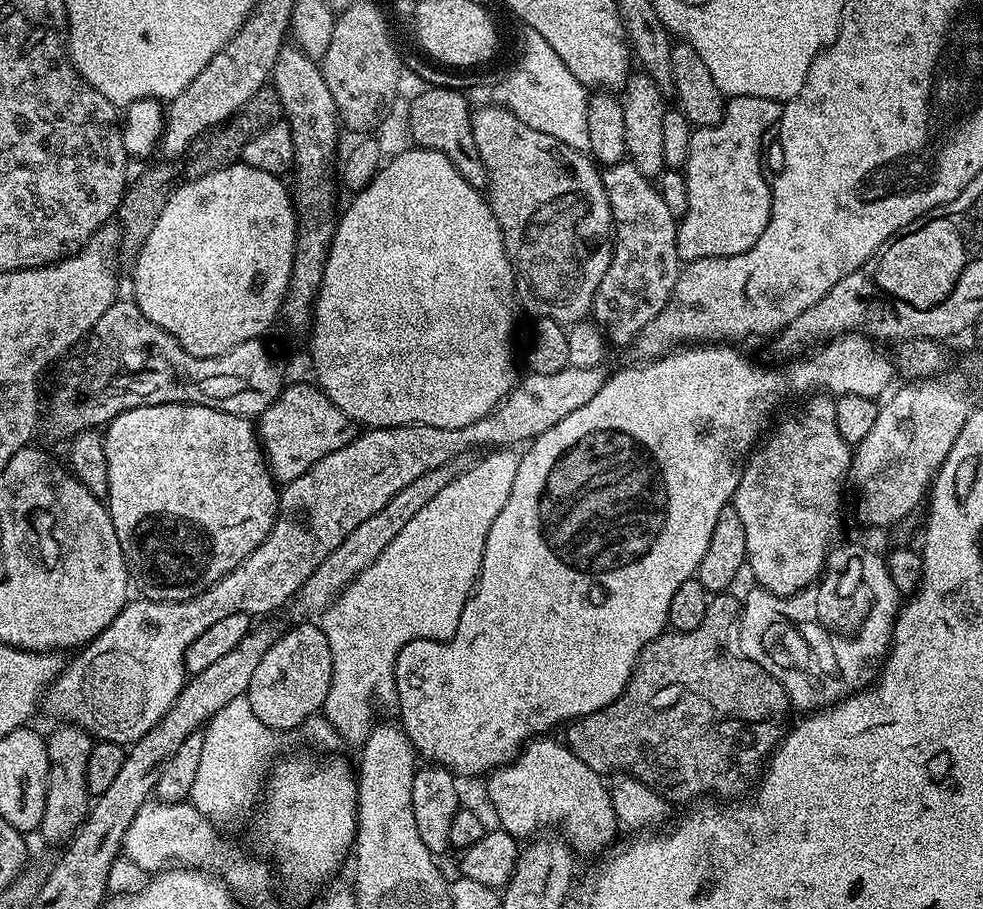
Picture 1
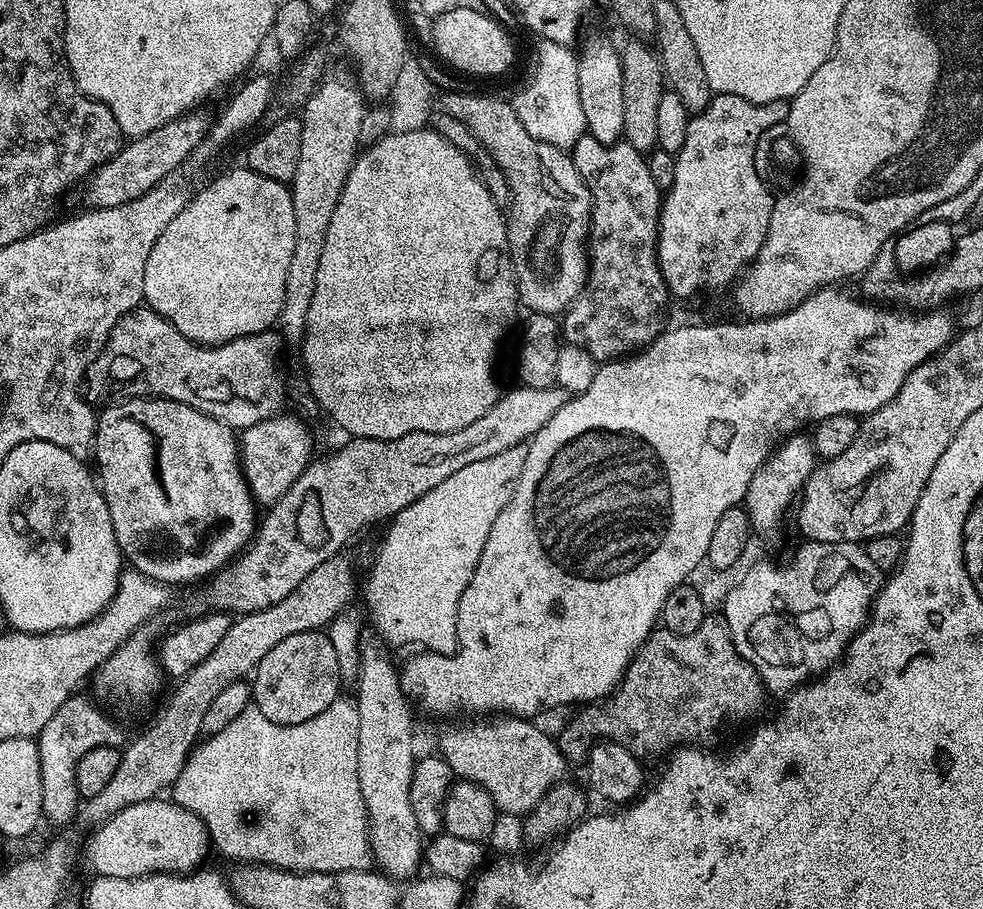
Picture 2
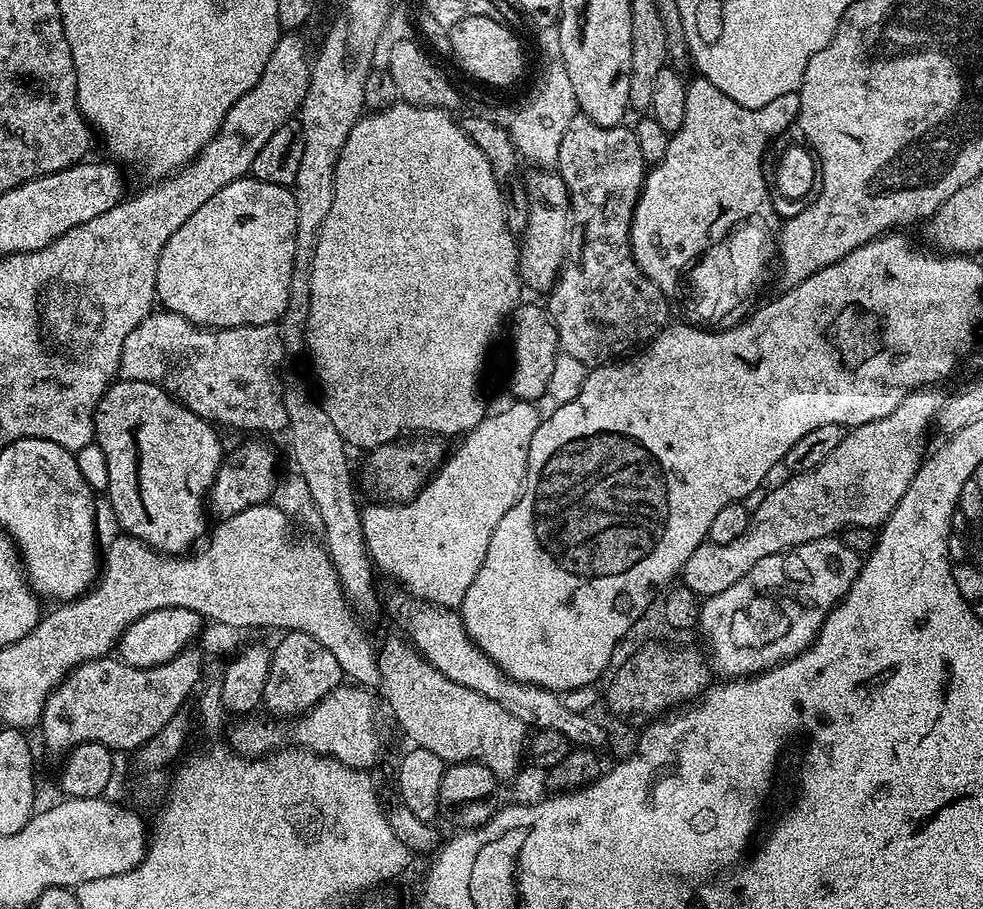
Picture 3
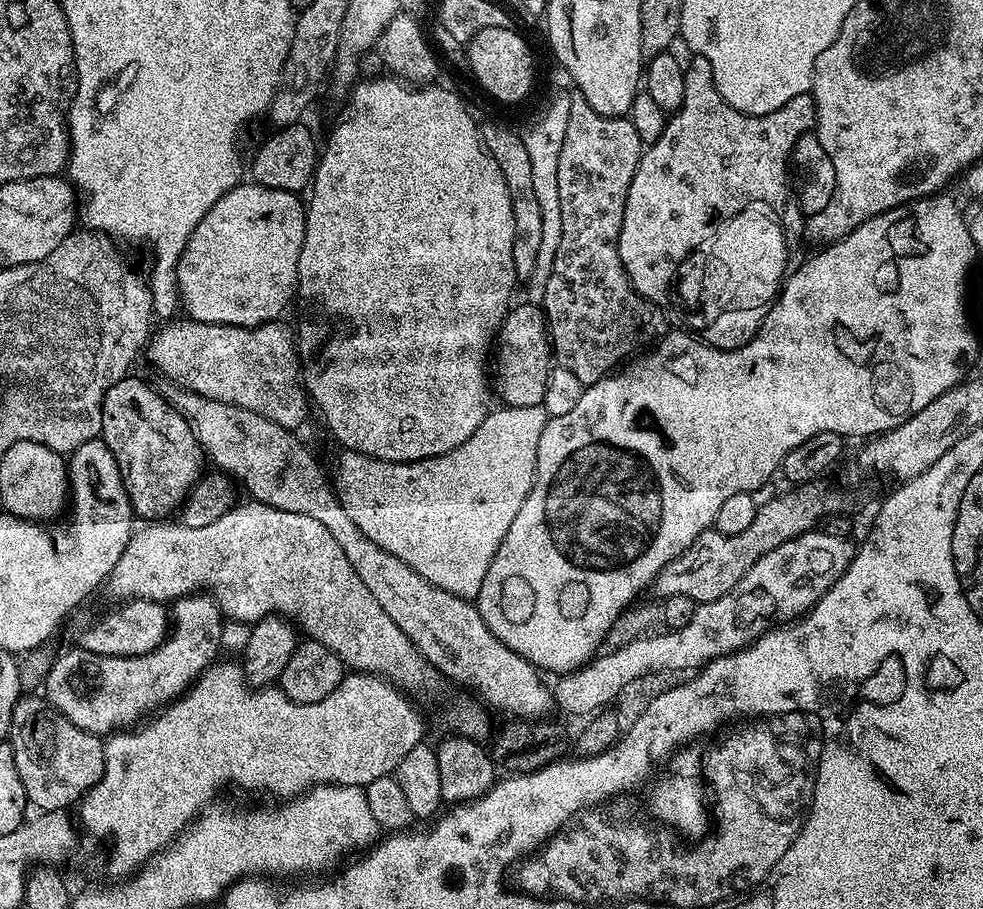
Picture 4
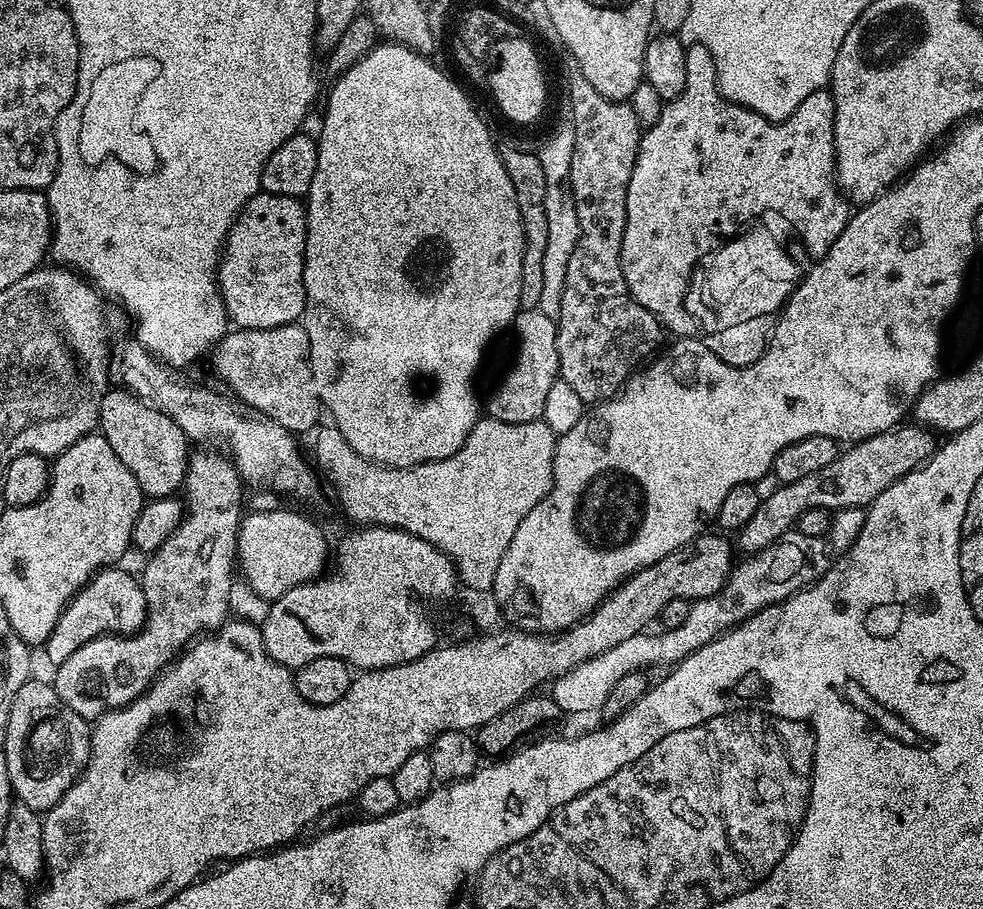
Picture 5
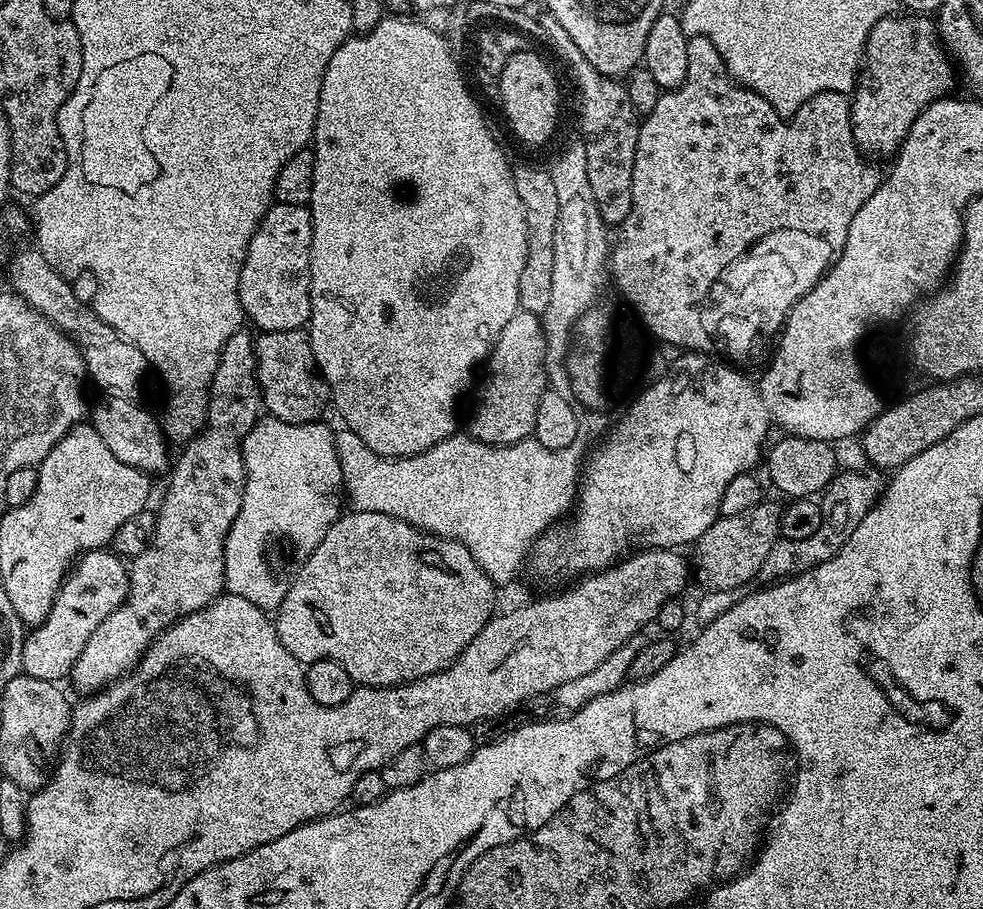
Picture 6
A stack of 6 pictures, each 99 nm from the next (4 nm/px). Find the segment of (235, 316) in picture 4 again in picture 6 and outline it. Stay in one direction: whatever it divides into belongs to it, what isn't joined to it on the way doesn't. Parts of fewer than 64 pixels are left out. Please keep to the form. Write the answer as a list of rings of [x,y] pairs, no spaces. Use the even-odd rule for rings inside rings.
[[[273,203],[260,220],[256,233],[248,243],[248,253],[238,282],[240,305],[245,317],[257,324],[260,332],[277,332],[304,328],[312,316],[310,290],[310,246],[312,245],[312,213],[303,204]]]

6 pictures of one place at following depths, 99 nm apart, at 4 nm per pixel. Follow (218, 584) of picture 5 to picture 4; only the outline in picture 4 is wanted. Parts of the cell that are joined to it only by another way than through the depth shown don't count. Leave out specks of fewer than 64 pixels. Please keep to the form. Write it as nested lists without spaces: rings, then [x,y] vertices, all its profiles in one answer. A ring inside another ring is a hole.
[[[193,594],[182,596],[170,608],[170,635],[167,640],[150,654],[137,656],[107,656],[94,654],[79,646],[73,647],[73,652],[64,652],[52,664],[48,677],[44,680],[44,692],[47,703],[56,711],[61,712],[66,719],[74,722],[87,732],[93,732],[101,738],[117,730],[128,730],[139,725],[145,718],[159,713],[187,692],[197,678],[206,671],[217,659],[220,652],[220,639],[224,636],[225,617],[216,601],[208,594]]]

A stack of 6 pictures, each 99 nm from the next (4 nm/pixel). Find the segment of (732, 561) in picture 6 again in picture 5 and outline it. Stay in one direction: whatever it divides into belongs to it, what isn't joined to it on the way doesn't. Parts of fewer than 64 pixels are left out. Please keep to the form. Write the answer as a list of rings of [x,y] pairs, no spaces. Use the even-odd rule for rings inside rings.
[[[897,426],[891,432],[879,432],[877,436],[855,441],[845,447],[848,449],[845,452],[843,449],[836,460],[830,462],[830,466],[806,478],[798,478],[798,482],[780,484],[769,496],[767,493],[761,499],[758,510],[754,510],[754,518],[738,529],[740,548],[744,554],[758,553],[775,540],[781,540],[806,510],[864,508],[871,505],[872,500],[878,498],[878,494],[882,494],[882,490],[889,488],[898,478],[916,471],[936,451],[938,440],[923,426],[904,427]]]

